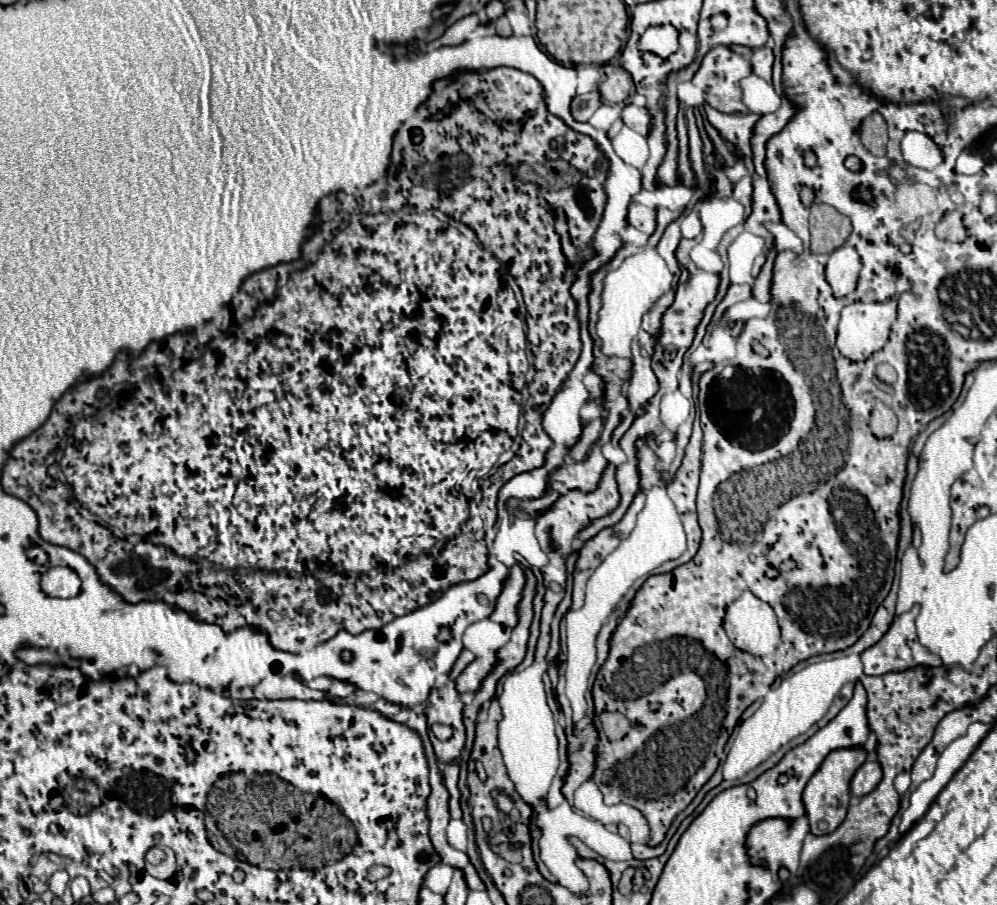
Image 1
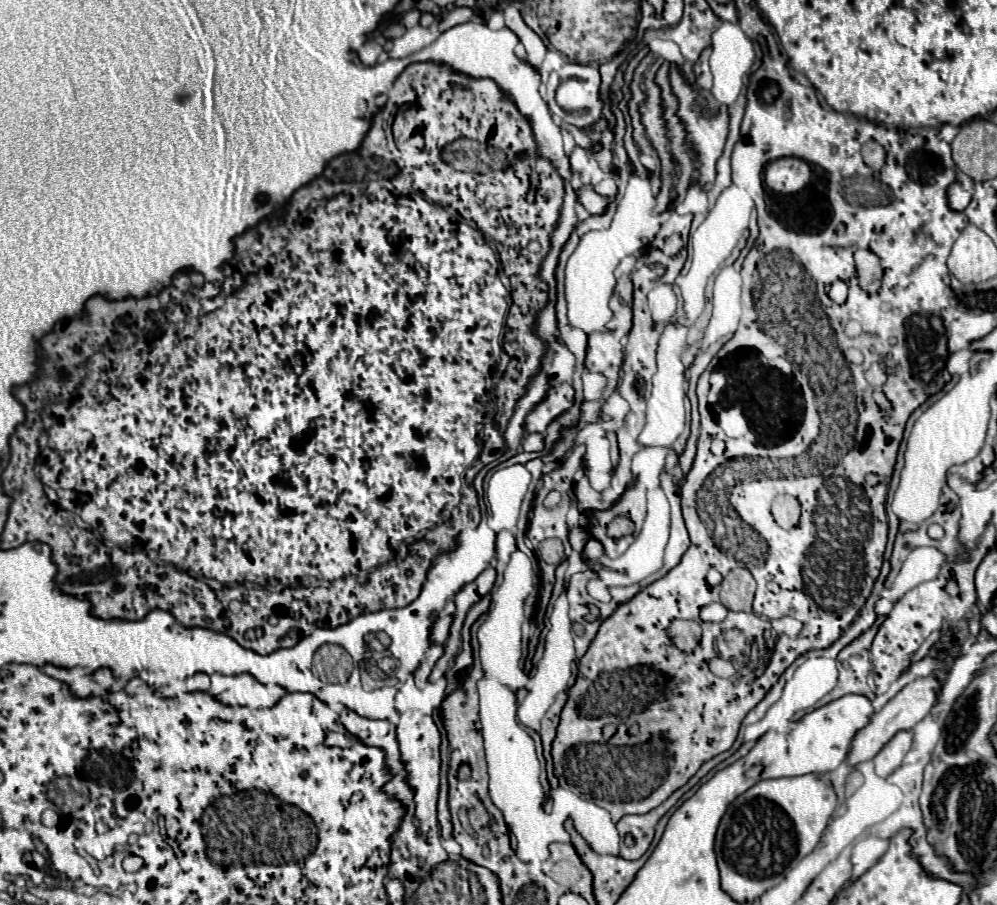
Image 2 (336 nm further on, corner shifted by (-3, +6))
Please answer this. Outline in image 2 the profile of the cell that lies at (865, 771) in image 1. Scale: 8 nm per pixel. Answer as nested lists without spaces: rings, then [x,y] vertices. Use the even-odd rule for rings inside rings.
[[[900,731],[896,733],[884,747],[882,751],[872,759],[874,771],[880,777],[888,777],[904,759],[904,755],[912,747],[912,733],[910,731]]]

